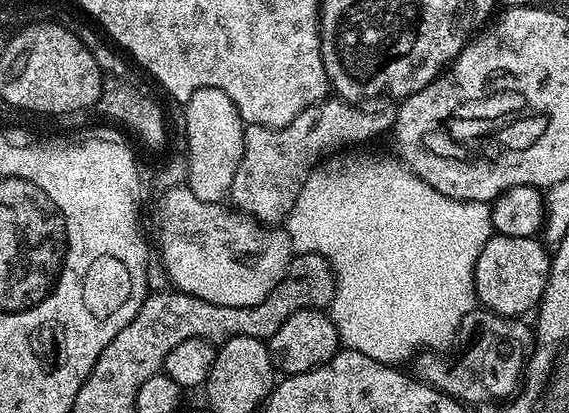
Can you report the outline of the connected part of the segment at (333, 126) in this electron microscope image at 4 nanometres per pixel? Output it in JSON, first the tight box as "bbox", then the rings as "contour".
{"bbox":[227,99,397,226],"contour":[[[326,99],[317,105],[307,107],[298,117],[291,119],[291,123],[287,123],[281,129],[246,125],[243,135],[243,155],[239,159],[239,167],[235,167],[235,179],[227,194],[232,208],[246,213],[262,225],[280,226],[288,218],[291,207],[295,207],[295,199],[299,199],[299,191],[303,191],[311,170],[316,166],[313,164],[324,153],[329,153],[332,149],[341,149],[344,145],[357,145],[360,141],[369,141],[380,133],[388,134],[392,130],[393,123],[397,120],[396,108],[389,103],[382,105],[385,105],[382,109],[373,109],[368,113],[365,110],[368,108],[360,104],[340,99]]]}

